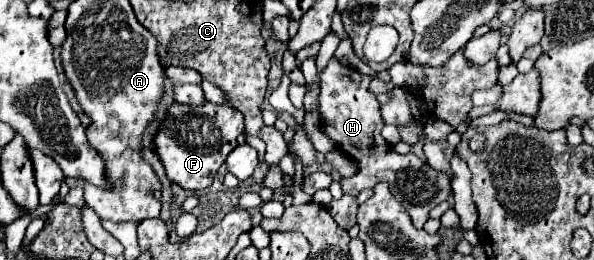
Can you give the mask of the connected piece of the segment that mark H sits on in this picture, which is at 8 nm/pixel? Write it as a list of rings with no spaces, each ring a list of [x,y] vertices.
[[[335,57],[330,59],[320,74],[321,129],[343,153],[353,157],[357,163],[357,173],[353,177],[341,177],[341,189],[343,193],[355,197],[361,189],[371,189],[375,183],[387,181],[393,197],[403,203],[403,207],[411,215],[413,225],[423,227],[423,223],[429,219],[431,207],[449,197],[449,177],[429,167],[413,153],[399,155],[393,147],[387,147],[387,141],[381,135],[381,129],[385,125],[381,119],[381,105],[369,91],[371,81],[371,75],[359,75],[357,69],[342,65]]]

